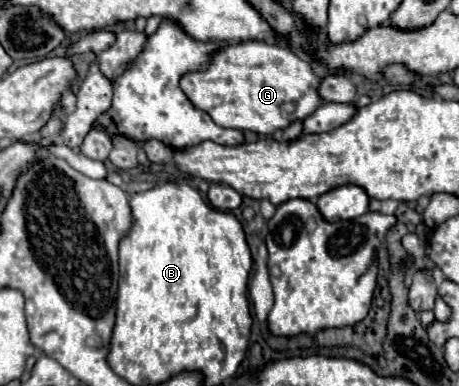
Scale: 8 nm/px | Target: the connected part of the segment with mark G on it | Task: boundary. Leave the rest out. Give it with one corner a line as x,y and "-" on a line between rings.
245,41
231,43
213,53
211,65
199,73
187,73
181,79
181,89
191,99
191,103
211,115
211,119
221,127
233,127
243,131
253,131
257,135
273,135
277,129
287,129
293,121
305,119
323,103
319,97
321,77
315,75
311,61
293,53
289,47
271,41

